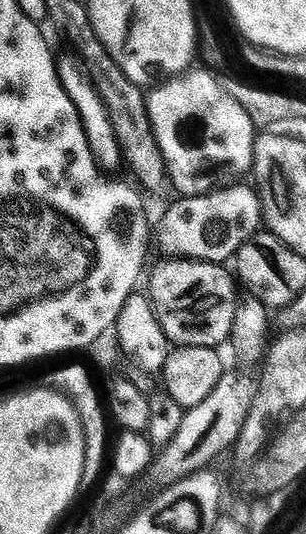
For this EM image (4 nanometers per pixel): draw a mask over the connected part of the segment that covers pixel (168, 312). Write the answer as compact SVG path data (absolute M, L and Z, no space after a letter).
M165 259L162 265L157 265L147 277L149 289L147 296L153 302L153 309L157 312L159 323L167 335L167 339L174 346L180 347L207 347L208 349L220 350L225 340L233 337L233 324L237 318L237 297L238 286L235 284L235 277L229 273L224 264L213 265L210 261L190 261L188 259Z

